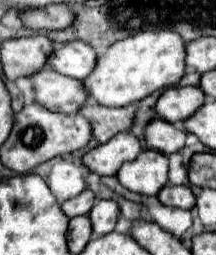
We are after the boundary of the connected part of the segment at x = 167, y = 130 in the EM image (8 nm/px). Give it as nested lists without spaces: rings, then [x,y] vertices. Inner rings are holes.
[[[154,119],[146,127],[146,145],[148,149],[160,151],[164,155],[172,155],[184,147],[186,135],[188,133],[178,129],[176,125],[162,119]]]

